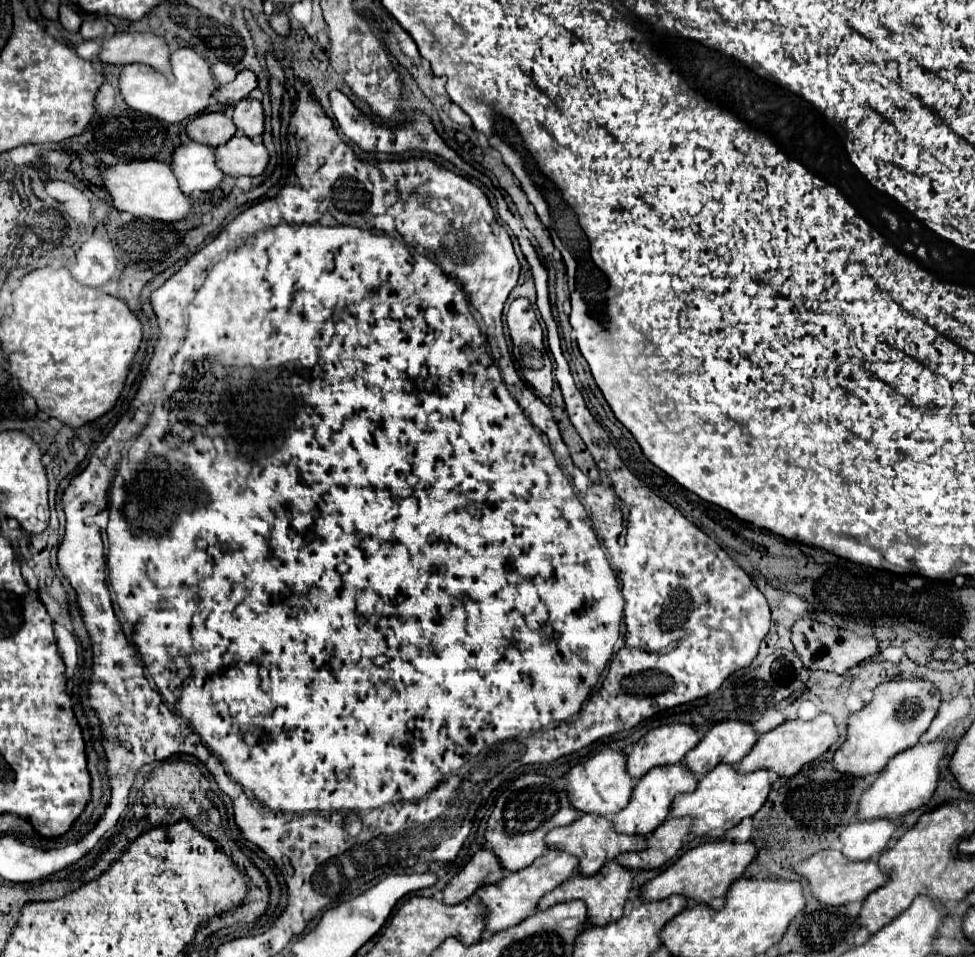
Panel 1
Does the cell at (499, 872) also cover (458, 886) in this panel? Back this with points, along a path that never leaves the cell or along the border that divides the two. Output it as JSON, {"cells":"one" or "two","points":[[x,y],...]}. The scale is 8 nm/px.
{"cells":"one","points":[[479,875]]}

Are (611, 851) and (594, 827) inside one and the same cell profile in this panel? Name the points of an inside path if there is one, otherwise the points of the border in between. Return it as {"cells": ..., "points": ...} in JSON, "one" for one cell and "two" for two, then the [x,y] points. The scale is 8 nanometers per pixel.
{"cells":"one","points":[[603,838]]}

